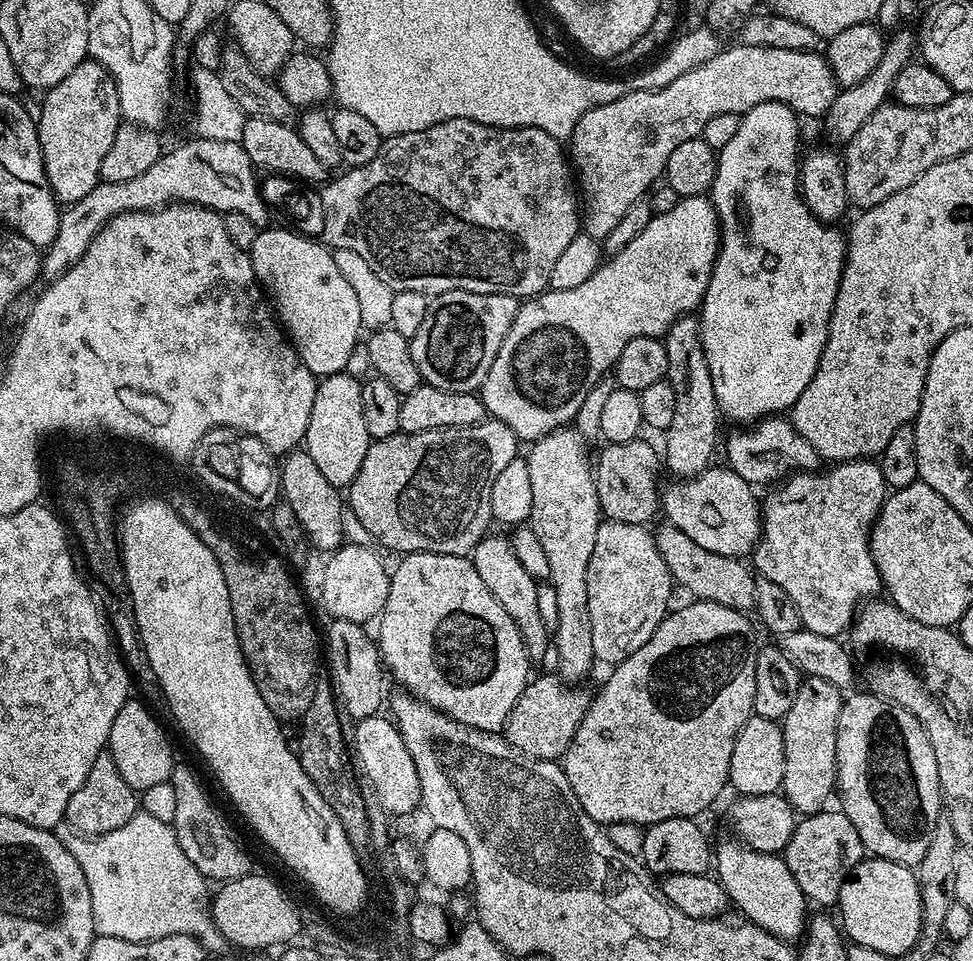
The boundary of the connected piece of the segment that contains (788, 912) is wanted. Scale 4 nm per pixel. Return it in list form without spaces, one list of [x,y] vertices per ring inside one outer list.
[[[732,840],[726,841],[714,852],[714,872],[721,886],[728,892],[731,903],[740,907],[740,912],[744,915],[741,917],[745,921],[757,924],[762,930],[785,942],[799,941],[810,916],[810,904],[794,874],[790,874],[786,862],[779,855],[756,852],[753,848]]]

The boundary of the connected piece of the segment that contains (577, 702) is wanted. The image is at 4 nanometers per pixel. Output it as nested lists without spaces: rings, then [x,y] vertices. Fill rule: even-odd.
[[[559,675],[529,679],[514,710],[510,710],[502,735],[513,748],[536,760],[559,761],[570,746],[590,703],[590,692],[584,686],[573,686]]]

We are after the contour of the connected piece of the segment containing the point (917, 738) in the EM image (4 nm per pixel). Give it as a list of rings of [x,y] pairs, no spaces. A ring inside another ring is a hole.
[[[871,690],[856,692],[840,705],[836,735],[836,788],[840,792],[839,807],[854,822],[858,838],[873,857],[915,866],[920,863],[926,846],[930,846],[936,819],[942,815],[942,793],[938,778],[938,762],[930,746],[926,730],[900,704],[876,695]]]

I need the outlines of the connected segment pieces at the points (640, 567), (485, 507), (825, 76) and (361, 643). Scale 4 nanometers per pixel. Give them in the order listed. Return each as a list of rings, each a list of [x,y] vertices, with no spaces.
[[[605,519],[598,526],[594,542],[594,552],[588,559],[586,570],[586,594],[588,595],[588,613],[590,630],[594,638],[594,654],[597,661],[605,660],[608,666],[615,666],[620,661],[630,658],[638,646],[642,646],[654,634],[657,626],[664,621],[670,611],[668,603],[672,600],[674,581],[658,554],[656,537],[643,524],[627,524],[617,520]]]
[[[491,418],[461,428],[398,431],[390,438],[372,440],[358,474],[346,489],[347,507],[373,535],[381,549],[389,548],[395,554],[437,552],[468,556],[476,549],[476,543],[484,539],[489,531],[488,524],[493,523],[490,490],[494,486],[494,478],[498,478],[502,469],[517,459],[516,447],[518,441],[514,430],[510,430],[510,426],[501,420]]]
[[[747,42],[739,43],[740,44],[734,45],[733,48],[725,47],[714,58],[710,58],[710,62],[702,62],[702,66],[698,66],[694,70],[682,74],[682,78],[674,78],[674,82],[670,82],[670,86],[628,92],[622,98],[618,98],[614,102],[606,102],[602,106],[594,106],[589,112],[582,114],[582,118],[578,118],[578,122],[574,126],[574,130],[570,137],[570,163],[574,169],[575,179],[578,181],[579,195],[582,197],[583,232],[590,234],[595,240],[603,242],[610,234],[610,230],[614,230],[614,226],[618,226],[618,222],[622,222],[622,217],[626,214],[626,210],[630,210],[630,206],[634,206],[634,202],[645,199],[649,189],[663,177],[664,167],[670,158],[670,154],[674,154],[674,150],[677,146],[682,146],[682,142],[697,139],[697,137],[703,133],[706,122],[710,122],[710,118],[714,118],[714,114],[730,114],[731,112],[743,114],[749,112],[754,106],[758,106],[762,102],[770,102],[771,100],[782,102],[786,106],[790,106],[801,117],[818,116],[818,118],[820,118],[830,111],[832,103],[836,100],[838,85],[836,79],[833,78],[827,59],[825,59],[819,51],[799,52],[798,50],[786,50],[785,48],[754,46]]]
[[[332,620],[329,623],[328,640],[326,636],[326,672],[332,682],[332,692],[336,695],[337,705],[345,717],[353,716],[359,722],[377,715],[385,707],[384,676],[386,665],[380,659],[377,641],[368,637],[364,624],[349,620]]]

